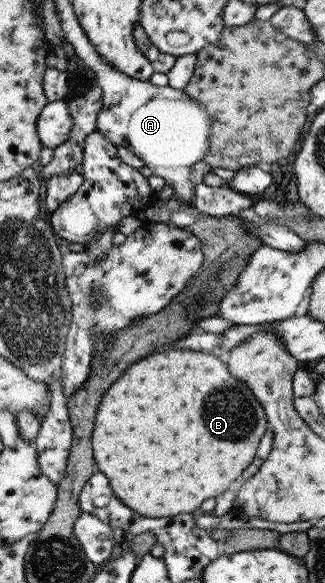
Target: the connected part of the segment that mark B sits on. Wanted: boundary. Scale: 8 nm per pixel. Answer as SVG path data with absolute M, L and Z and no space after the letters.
M170 348L164 350L164 353L150 355L138 363L134 363L104 395L100 409L96 413L96 427L94 427L94 439L92 439L93 458L99 471L102 471L110 479L110 487L114 494L120 498L122 503L128 505L130 509L148 516L148 517L168 517L180 513L197 513L200 505L210 499L225 494L230 487L230 483L239 480L242 472L252 463L258 445L264 433L268 431L269 423L258 398L254 392L248 388L248 385L241 383L236 377L233 377L228 363L220 360L217 353L202 352L201 350L186 350Z

